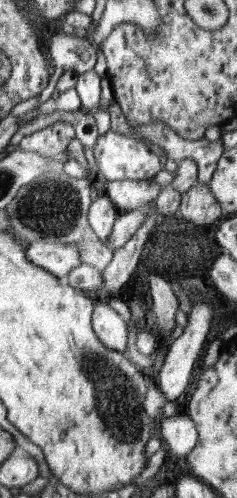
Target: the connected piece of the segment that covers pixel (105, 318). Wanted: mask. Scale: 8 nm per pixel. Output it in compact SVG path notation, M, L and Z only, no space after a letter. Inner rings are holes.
M101 298L94 312L93 326L102 343L120 353L127 352L128 324L120 314L105 303L104 298Z

